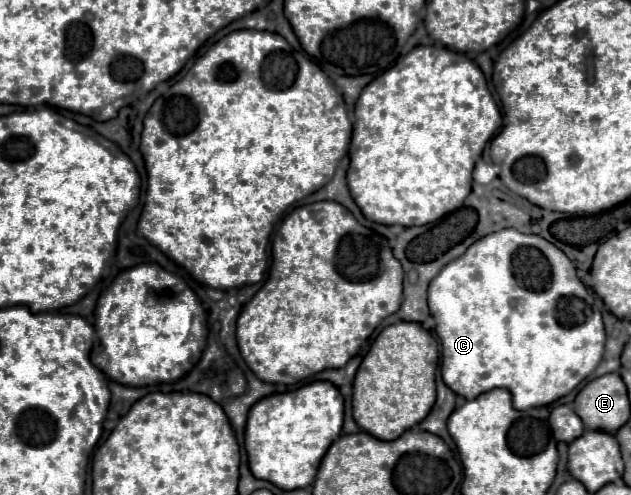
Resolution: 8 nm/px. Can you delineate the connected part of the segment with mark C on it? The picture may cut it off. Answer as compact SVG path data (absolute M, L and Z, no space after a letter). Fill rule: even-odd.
M504 228L500 232L488 234L486 238L480 238L478 242L474 242L474 246L470 246L470 250L466 250L466 254L462 254L462 258L456 258L454 262L446 264L440 270L440 274L434 278L434 282L430 282L428 306L430 306L430 314L436 320L434 331L442 342L442 368L440 368L442 378L444 378L446 386L450 386L456 394L460 394L468 400L474 400L476 396L480 396L492 388L506 388L514 398L516 410L528 410L534 406L548 406L552 402L556 402L558 398L570 394L580 382L584 382L596 370L596 366L600 364L602 354L604 354L606 332L604 332L602 316L600 316L600 312L596 312L588 304L588 290L580 282L580 278L576 276L574 262L560 248L556 248L552 242L548 242L540 236L534 236L534 234L522 234L514 228Z

